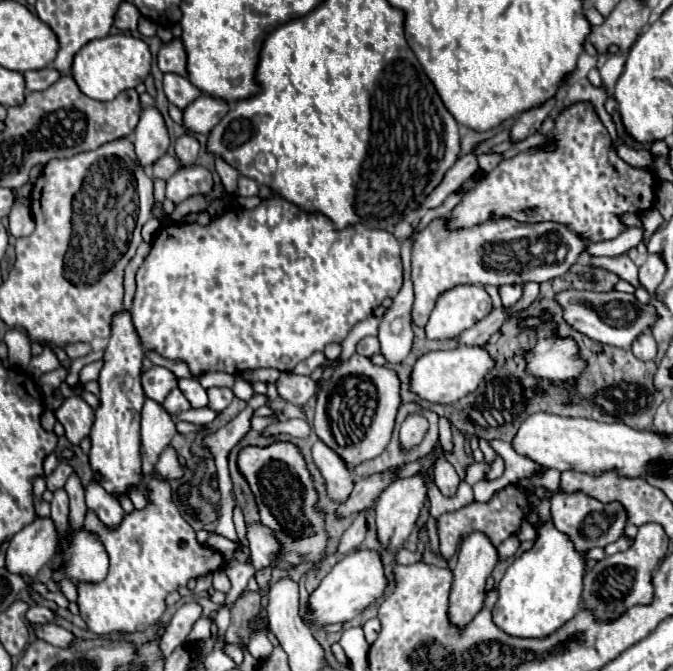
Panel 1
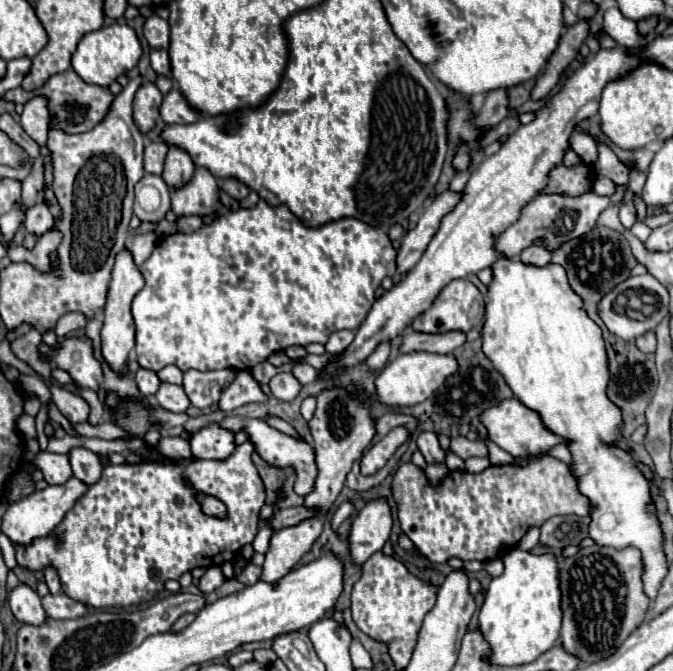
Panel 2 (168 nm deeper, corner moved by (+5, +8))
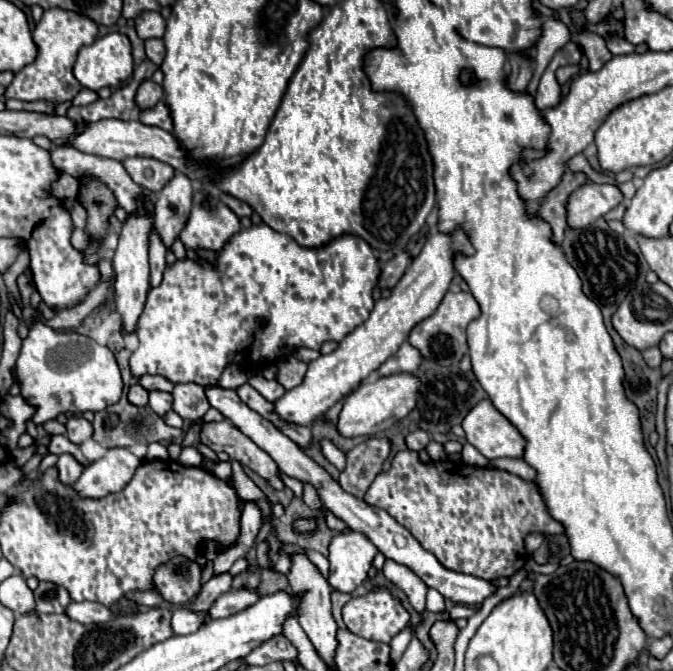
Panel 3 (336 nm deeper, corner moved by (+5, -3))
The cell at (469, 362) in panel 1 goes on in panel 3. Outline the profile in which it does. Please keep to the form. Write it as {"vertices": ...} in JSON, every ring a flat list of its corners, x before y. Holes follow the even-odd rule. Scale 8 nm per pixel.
{"vertices":[[401,372,391,376,379,376,377,380,365,380,359,384,359,388,347,396,343,410,339,414,337,428,343,436,373,436,377,432,383,432,391,428,395,422,405,418,411,410,417,406,421,380,415,374]]}

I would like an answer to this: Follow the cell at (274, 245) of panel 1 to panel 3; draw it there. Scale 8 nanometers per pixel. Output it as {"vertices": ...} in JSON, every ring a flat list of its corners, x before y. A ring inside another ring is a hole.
{"vertices":[[263,222,261,224,253,224,251,228,243,228,243,230,239,230,237,234,233,234,227,240,227,244,217,252,215,264,211,264,211,262,207,262,203,258,199,258,199,260,183,258,183,260,175,260,175,264,165,268,161,284,153,286,149,290,145,308,143,308,143,312,139,316,139,322,137,322,139,348,131,354,131,374,133,374,135,380,139,380,141,376,147,376,147,374,153,374,153,376,159,374,159,376,169,378,175,384,179,384,179,382,183,382,183,384,195,382,195,384,203,384,203,386,213,386,213,384,217,384,217,380,221,378,223,370,229,364,237,364,237,366,241,366,243,370,249,372,249,370,255,370,255,366,269,364,269,362,275,362,275,360,279,360,283,356,289,356,289,354,293,354,301,346,319,350,321,344,327,342,327,340,341,342,355,326,363,324,369,318,369,312,373,310,373,288,377,286,379,276,381,276,381,266,379,266,379,260,375,256,375,250,369,246,369,242,365,242,359,236,343,234,339,238,329,240,321,248,301,248,291,236,275,232,273,228,269,228]]}

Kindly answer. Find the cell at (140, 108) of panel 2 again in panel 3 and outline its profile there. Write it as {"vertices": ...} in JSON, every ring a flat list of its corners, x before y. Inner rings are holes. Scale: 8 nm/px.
{"vertices":[[145,80,137,94,135,94,135,104,137,104,137,110,149,110,153,108,159,100,163,98,163,88,151,80]]}

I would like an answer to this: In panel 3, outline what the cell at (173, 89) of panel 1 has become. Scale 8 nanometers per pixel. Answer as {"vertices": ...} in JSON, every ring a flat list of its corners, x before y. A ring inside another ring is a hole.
{"vertices":[[145,40,145,52,147,52,147,58,149,58,155,66,161,66,161,64,163,64,163,58,165,58,163,40]]}

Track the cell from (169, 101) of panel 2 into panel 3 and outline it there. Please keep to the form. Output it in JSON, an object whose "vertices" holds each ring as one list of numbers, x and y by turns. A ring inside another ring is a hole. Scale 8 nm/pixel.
{"vertices":[[159,102,151,110,139,112,139,120,143,124,157,126,157,128,163,128,163,130,169,130,169,132,173,130,173,118,171,118,171,112,169,112,169,108,167,108,165,102]]}

